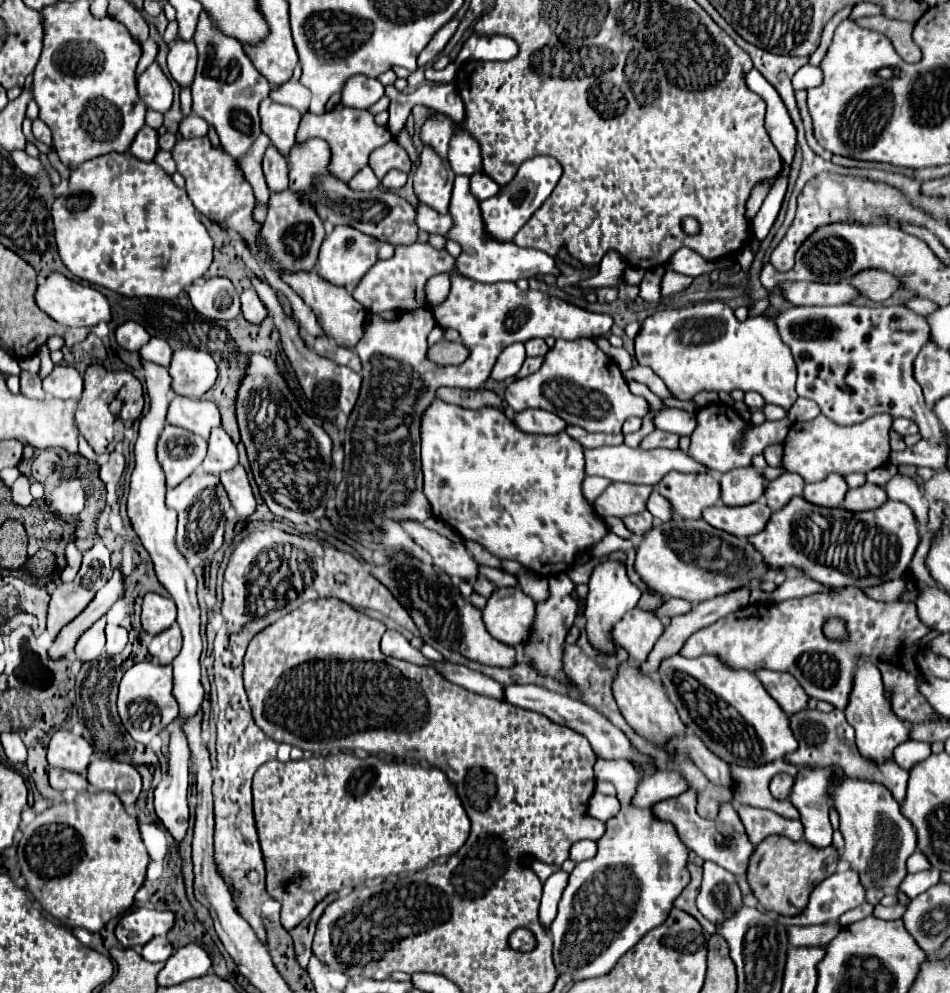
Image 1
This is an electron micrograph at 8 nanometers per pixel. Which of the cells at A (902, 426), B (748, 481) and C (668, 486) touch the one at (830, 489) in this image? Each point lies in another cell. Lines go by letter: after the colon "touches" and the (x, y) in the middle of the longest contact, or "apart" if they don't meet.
A: apart
B: apart
C: apart

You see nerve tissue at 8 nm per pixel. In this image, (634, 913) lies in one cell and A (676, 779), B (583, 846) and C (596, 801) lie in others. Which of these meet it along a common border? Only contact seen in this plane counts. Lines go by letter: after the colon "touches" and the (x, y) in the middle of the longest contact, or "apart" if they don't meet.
A: touches (634, 796)
B: touches (594, 854)
C: touches (618, 810)

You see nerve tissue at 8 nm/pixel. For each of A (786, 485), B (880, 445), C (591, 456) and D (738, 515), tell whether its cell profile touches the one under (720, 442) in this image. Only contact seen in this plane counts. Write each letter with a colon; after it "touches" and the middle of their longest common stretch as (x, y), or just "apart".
A: apart
B: touches (787, 433)
C: touches (697, 461)
D: apart

